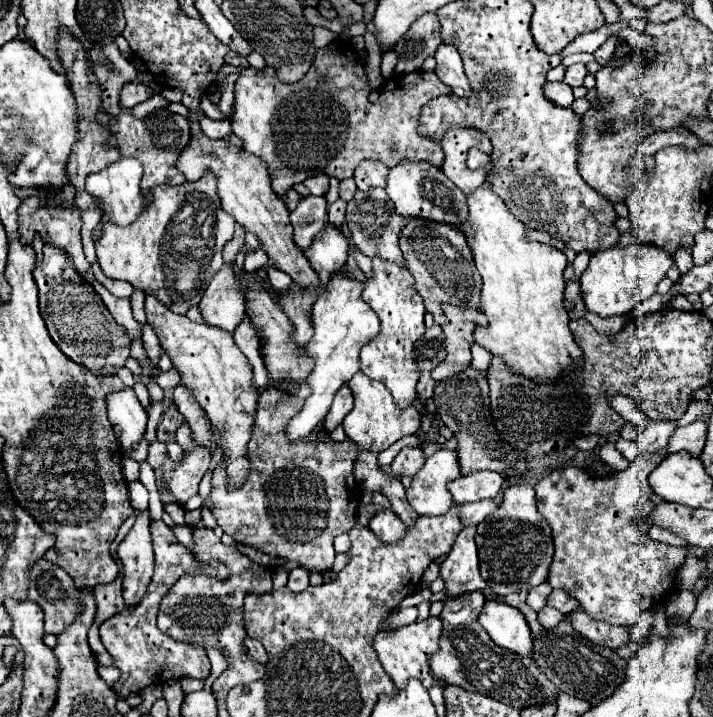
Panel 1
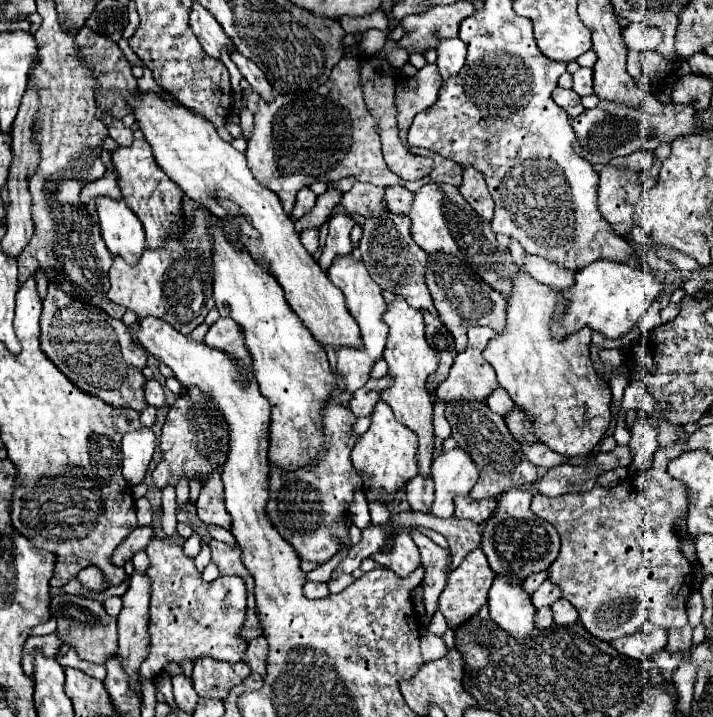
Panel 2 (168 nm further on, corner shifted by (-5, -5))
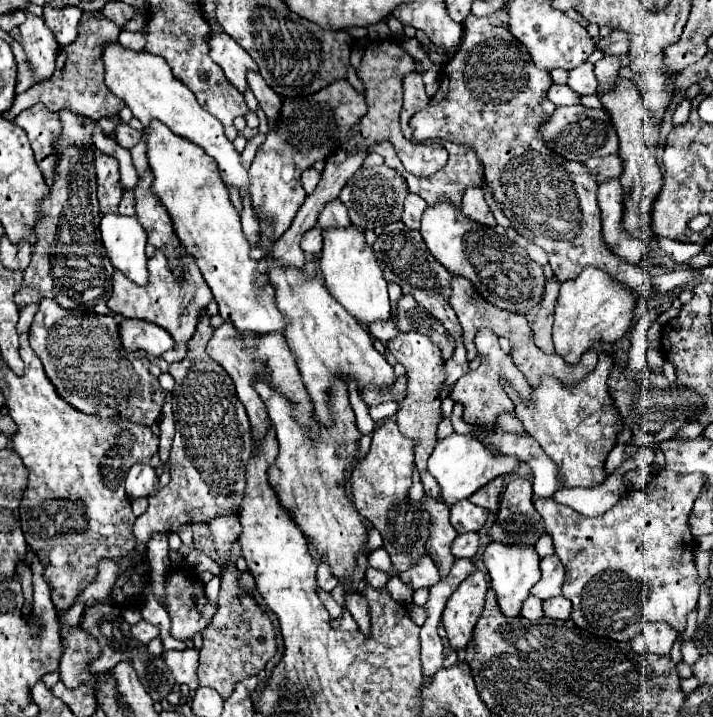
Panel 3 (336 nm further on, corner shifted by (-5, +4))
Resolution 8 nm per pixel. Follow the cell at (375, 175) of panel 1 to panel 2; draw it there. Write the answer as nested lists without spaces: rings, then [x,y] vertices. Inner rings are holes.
[[[395,184],[395,186],[387,186],[387,188],[385,188],[383,200],[387,202],[387,208],[389,208],[391,212],[407,214],[409,204],[411,204],[411,200],[413,200],[413,194],[411,194],[407,188]]]

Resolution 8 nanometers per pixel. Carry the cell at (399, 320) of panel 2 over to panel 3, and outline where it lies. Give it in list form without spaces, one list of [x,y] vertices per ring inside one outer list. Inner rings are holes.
[[[399,333],[395,339],[391,339],[387,343],[387,349],[407,369],[407,377],[409,377],[407,397],[399,403],[399,413],[397,413],[399,431],[415,443],[415,465],[421,473],[421,483],[425,487],[425,493],[429,497],[441,501],[439,485],[427,471],[427,459],[433,453],[435,443],[437,443],[437,425],[443,419],[439,393],[441,393],[441,385],[445,381],[445,367],[443,367],[441,351],[437,349],[437,345],[431,343],[431,339],[427,339],[425,335],[417,335],[417,333]]]

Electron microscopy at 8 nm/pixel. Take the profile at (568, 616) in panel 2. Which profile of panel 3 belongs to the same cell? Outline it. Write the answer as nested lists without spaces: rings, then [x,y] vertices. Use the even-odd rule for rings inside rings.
[[[553,597],[543,601],[543,615],[551,619],[569,619],[571,615],[571,603],[565,597]]]

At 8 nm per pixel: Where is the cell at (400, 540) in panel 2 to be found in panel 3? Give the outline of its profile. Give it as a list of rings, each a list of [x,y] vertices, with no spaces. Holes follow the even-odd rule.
[[[425,555],[425,557],[421,557],[419,563],[415,563],[411,569],[403,571],[403,573],[399,575],[399,579],[401,579],[403,583],[411,585],[413,591],[417,591],[417,589],[423,589],[423,587],[425,587],[425,589],[433,587],[433,583],[437,583],[441,577],[439,577],[439,571],[437,571],[435,563],[431,561],[431,557]]]

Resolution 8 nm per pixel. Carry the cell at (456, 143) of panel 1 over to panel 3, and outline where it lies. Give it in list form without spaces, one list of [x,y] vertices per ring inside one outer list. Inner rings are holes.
[[[471,187],[465,191],[463,195],[463,207],[461,207],[463,215],[471,221],[477,221],[481,225],[487,225],[487,227],[495,227],[495,217],[489,209],[489,205],[485,203],[485,197],[483,197],[483,189],[481,187]]]

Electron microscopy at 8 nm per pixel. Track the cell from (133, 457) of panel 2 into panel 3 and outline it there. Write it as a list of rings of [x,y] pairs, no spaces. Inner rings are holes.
[[[137,463],[129,469],[127,473],[127,485],[125,485],[125,493],[129,495],[129,499],[139,499],[139,497],[151,497],[157,493],[157,475],[155,469],[151,465],[143,465]]]

